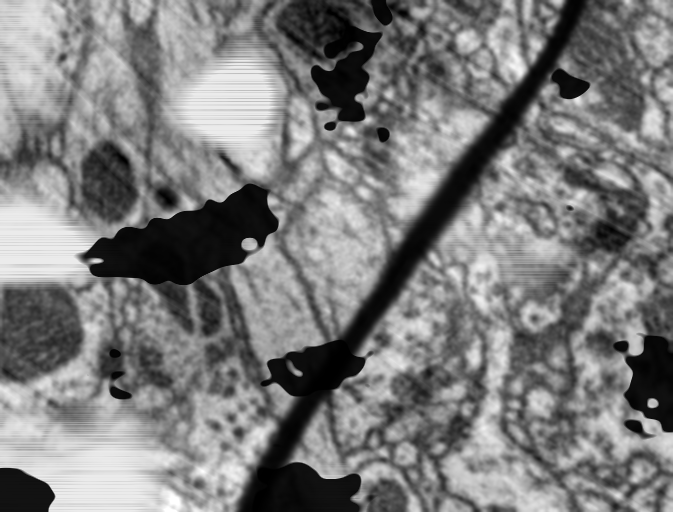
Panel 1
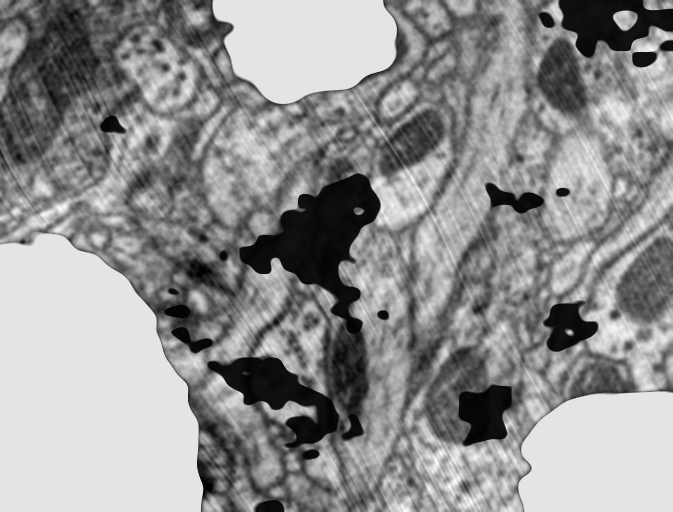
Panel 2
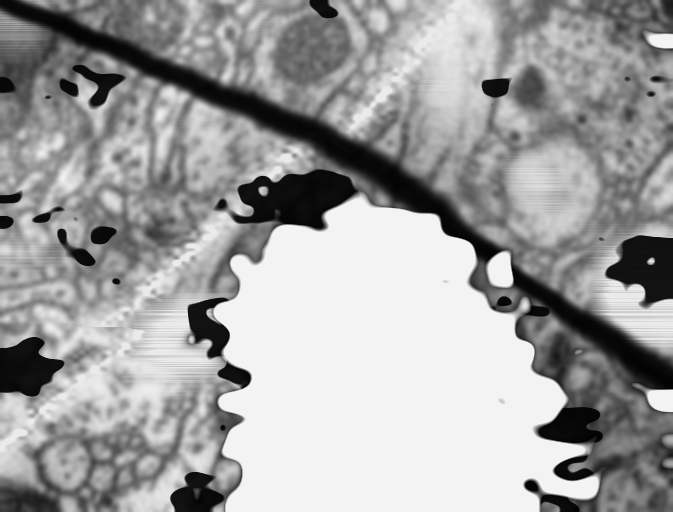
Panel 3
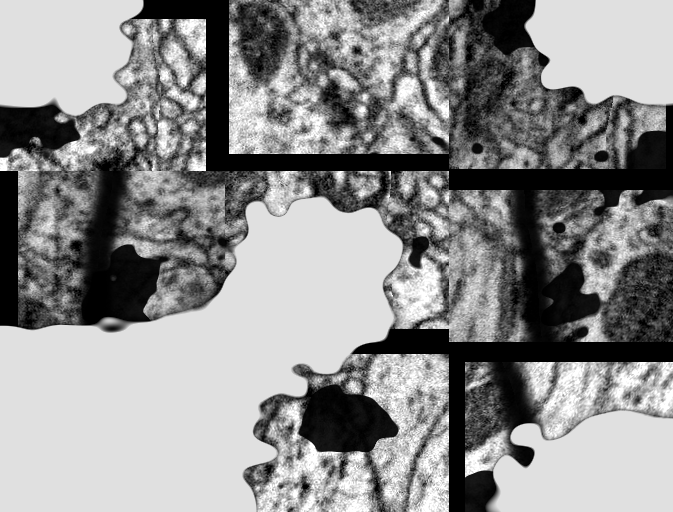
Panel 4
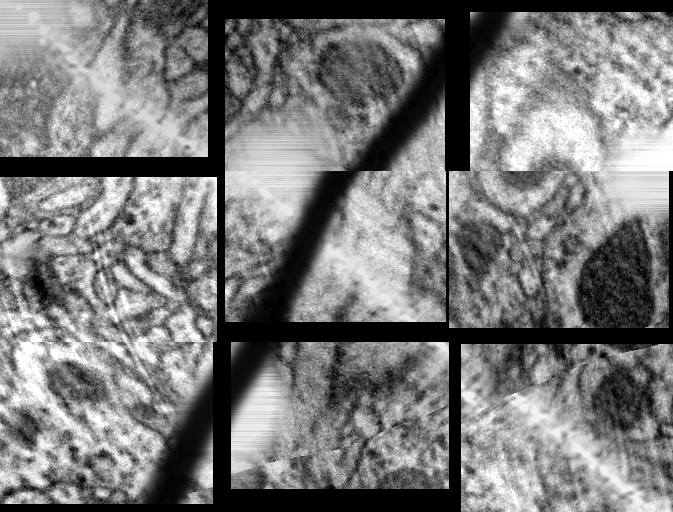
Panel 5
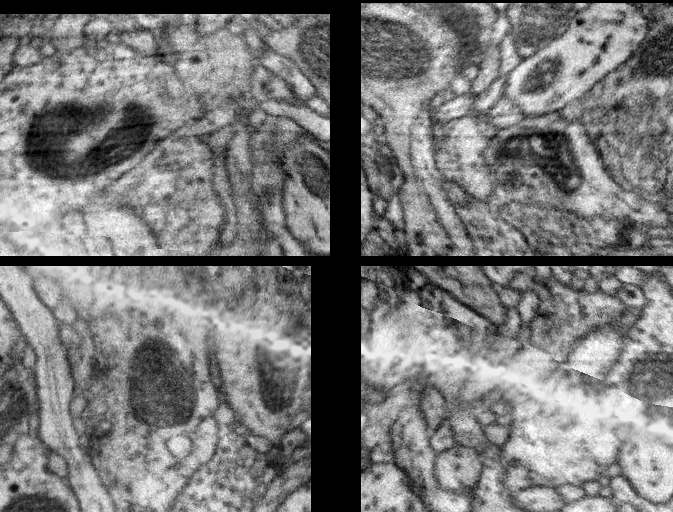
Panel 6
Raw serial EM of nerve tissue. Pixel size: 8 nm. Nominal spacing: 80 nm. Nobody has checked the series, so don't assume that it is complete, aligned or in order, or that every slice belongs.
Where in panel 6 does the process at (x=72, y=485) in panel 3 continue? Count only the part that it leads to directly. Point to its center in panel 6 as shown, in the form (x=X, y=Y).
(x=656, y=473)

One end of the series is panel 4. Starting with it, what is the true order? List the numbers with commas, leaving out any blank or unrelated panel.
4, 1, 5, 3, 2, 6

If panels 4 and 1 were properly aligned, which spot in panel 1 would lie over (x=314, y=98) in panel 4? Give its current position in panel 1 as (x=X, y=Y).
(x=403, y=144)

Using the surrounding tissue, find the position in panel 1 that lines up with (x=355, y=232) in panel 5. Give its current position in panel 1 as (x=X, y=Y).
(x=274, y=263)

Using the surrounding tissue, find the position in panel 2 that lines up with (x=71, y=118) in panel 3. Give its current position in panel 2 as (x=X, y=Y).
(x=92, y=152)

